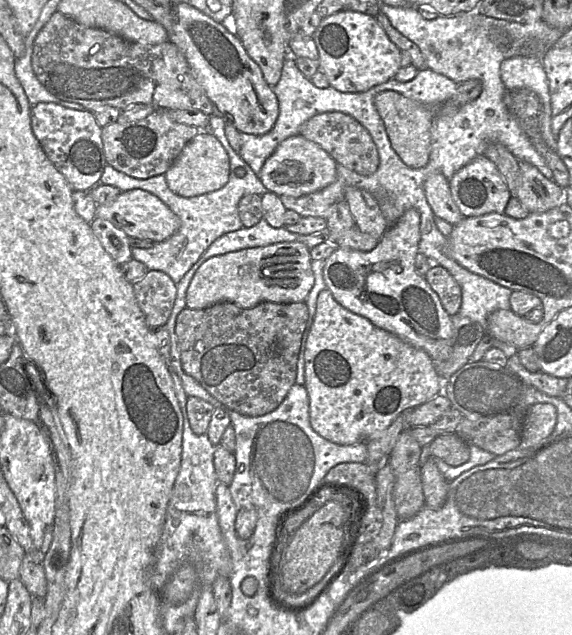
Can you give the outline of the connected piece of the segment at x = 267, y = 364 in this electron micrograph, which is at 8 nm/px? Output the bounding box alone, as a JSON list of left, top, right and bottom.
[175,301,309,416]

